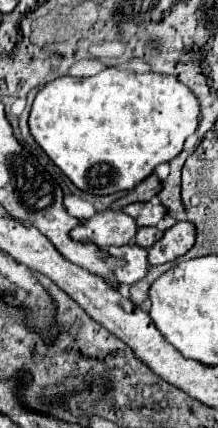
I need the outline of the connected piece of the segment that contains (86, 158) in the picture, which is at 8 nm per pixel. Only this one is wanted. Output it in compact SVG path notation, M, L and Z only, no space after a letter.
M107 67L93 77L65 75L41 87L29 113L29 129L37 145L77 189L91 195L111 195L133 189L159 163L167 163L181 153L185 139L197 129L197 115L197 97L175 77L161 73L137 75L121 67Z

